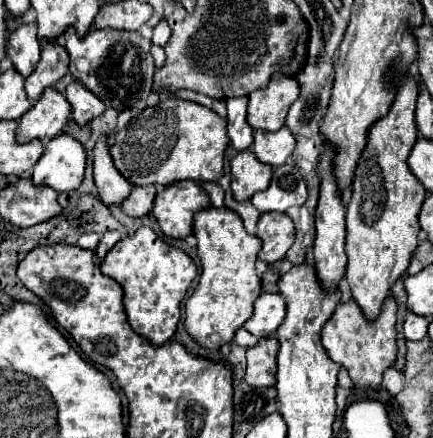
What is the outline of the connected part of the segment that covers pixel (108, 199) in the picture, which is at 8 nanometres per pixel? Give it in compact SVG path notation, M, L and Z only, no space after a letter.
M101 135L93 147L93 179L99 189L99 199L105 205L119 205L131 193L131 185L115 169L109 149L109 137Z

